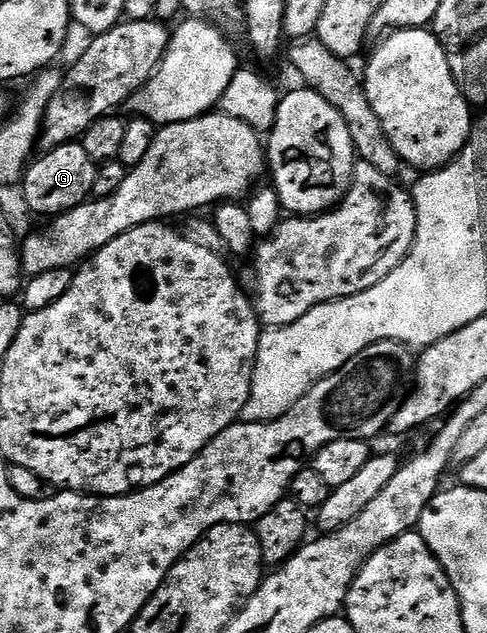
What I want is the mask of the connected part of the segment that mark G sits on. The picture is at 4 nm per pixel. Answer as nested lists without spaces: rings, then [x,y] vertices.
[[[81,141],[69,142],[55,150],[45,151],[41,156],[43,158],[35,157],[27,165],[20,183],[22,198],[32,213],[57,216],[76,208],[91,197],[99,167],[88,156],[88,152],[84,152]]]

